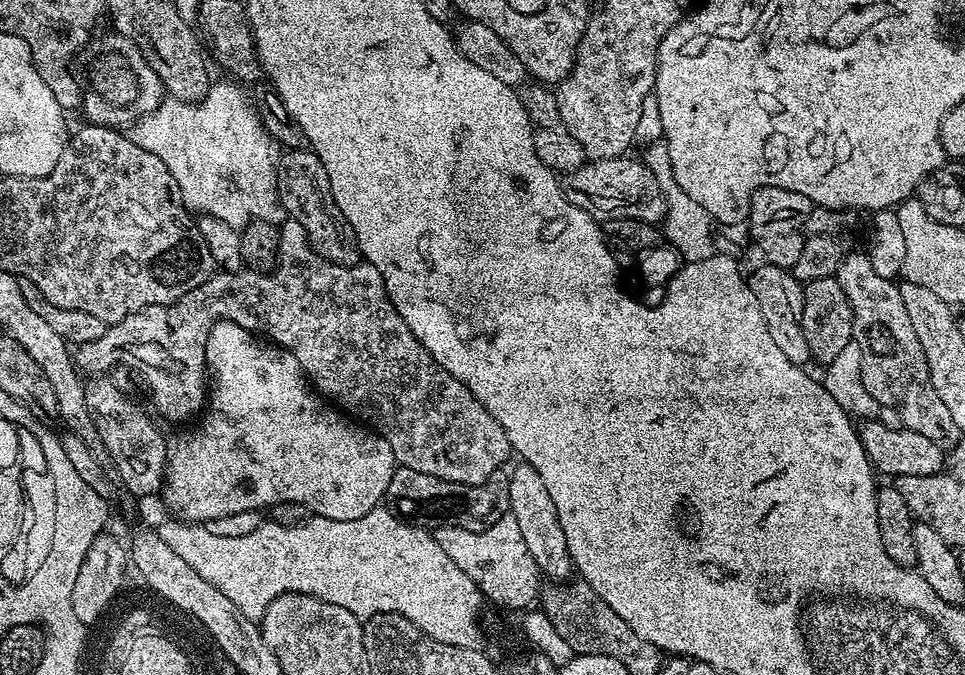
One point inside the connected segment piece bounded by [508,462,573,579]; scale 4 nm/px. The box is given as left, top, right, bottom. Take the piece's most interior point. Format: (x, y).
(530, 505)

